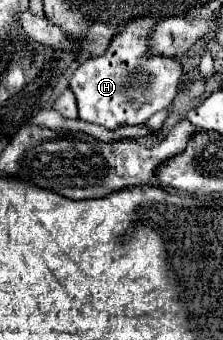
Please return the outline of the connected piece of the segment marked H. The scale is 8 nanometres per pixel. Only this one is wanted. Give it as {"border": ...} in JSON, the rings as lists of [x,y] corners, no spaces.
{"border":[[[141,16],[129,24],[117,26],[107,52],[87,58],[71,78],[71,90],[77,98],[79,118],[116,130],[127,124],[143,124],[155,112],[167,108],[179,92],[183,66],[177,58],[149,54],[149,38],[157,18]]]}

